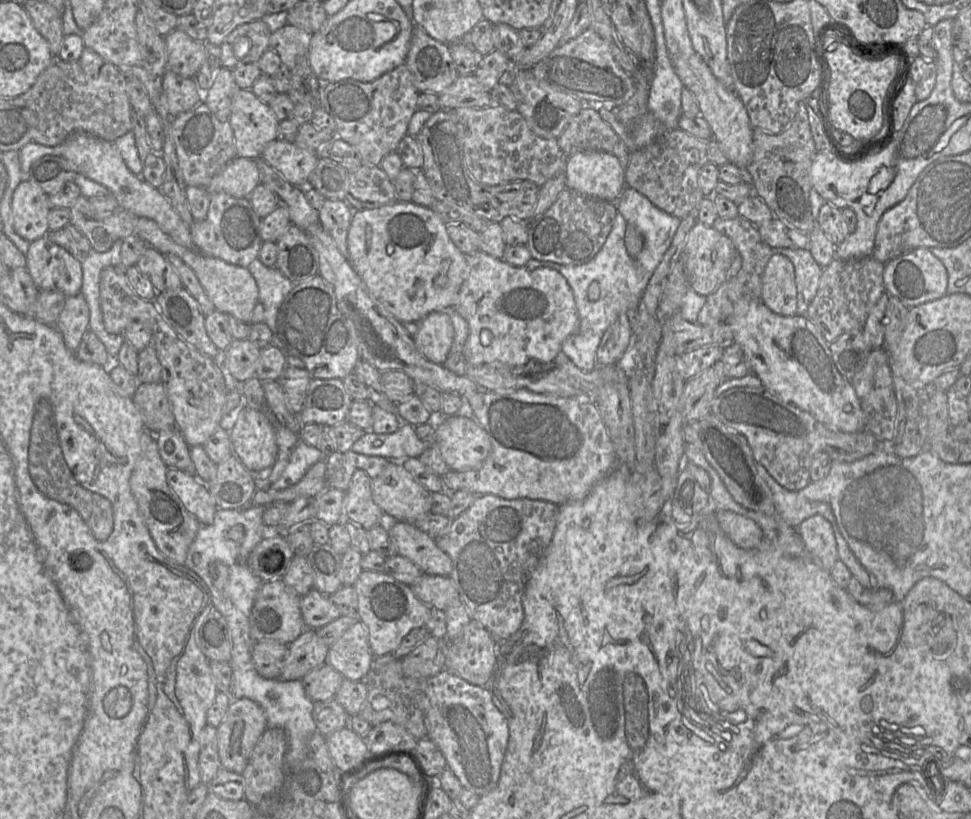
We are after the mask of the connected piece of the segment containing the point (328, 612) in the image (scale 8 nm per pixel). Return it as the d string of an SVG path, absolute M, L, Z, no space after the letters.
M312 588L300 599L300 610L305 627L318 629L340 616L328 596Z

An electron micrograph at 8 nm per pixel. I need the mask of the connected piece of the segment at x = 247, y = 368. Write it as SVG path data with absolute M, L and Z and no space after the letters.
M248 339L233 340L224 350L223 368L238 381L254 378L260 352L261 349Z

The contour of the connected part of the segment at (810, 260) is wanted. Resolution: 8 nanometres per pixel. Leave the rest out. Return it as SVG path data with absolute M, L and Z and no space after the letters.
M790 247L776 249L776 253L787 257L794 265L798 315L804 316L809 303L814 299L818 291L823 268L817 263L808 249Z

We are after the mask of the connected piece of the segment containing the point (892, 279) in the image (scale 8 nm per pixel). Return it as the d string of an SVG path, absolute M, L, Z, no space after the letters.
M918 248L885 263L883 282L889 295L908 307L914 307L945 296L948 273L944 264L929 249Z

